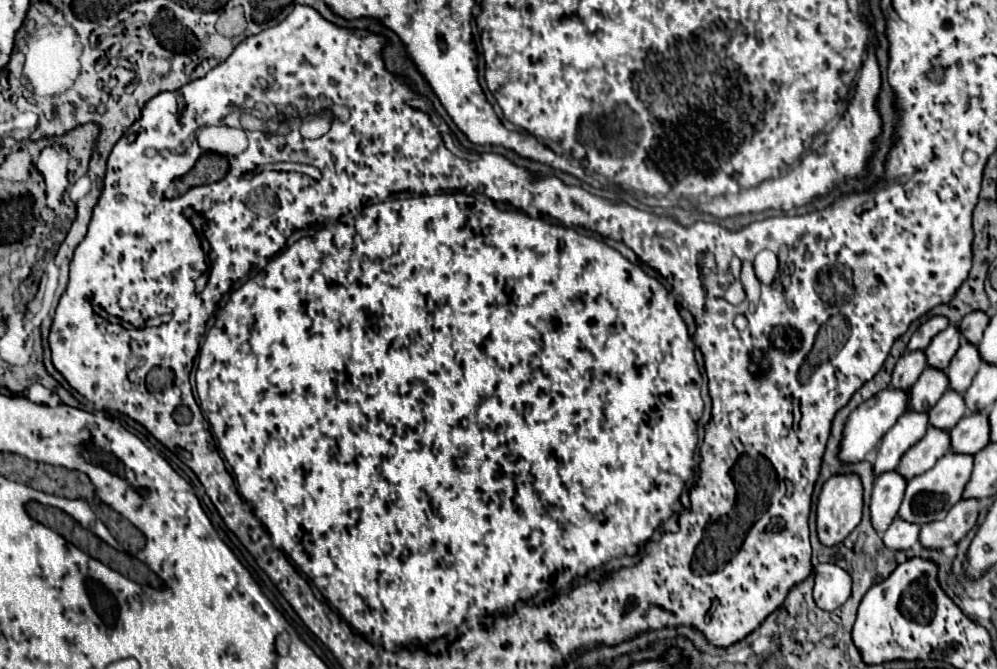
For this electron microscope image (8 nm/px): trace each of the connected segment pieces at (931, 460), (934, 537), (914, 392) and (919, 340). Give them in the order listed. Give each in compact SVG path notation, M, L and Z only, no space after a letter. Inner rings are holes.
M928 428L926 436L914 444L900 460L898 472L910 480L926 470L930 470L938 458L942 458L950 450L950 434L938 432L938 428Z
M962 498L944 520L936 520L930 524L922 524L920 542L926 548L946 548L950 544L960 542L966 532L976 524L980 514L980 502L974 498Z
M926 366L918 382L910 388L910 406L918 412L928 412L940 396L948 390L946 372L938 372L938 368Z
M932 316L928 318L916 332L914 336L910 338L910 344L908 344L908 350L920 350L920 348L926 348L930 344L930 340L948 326L948 318L946 316Z

